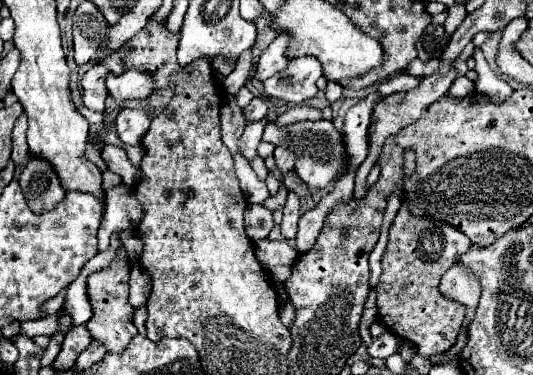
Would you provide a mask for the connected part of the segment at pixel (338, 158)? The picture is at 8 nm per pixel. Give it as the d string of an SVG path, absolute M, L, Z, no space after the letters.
M317 120L317 122L295 122L289 124L285 128L277 128L275 122L267 122L265 132L263 132L263 140L271 142L271 144L289 144L291 150L297 156L295 162L295 170L299 174L299 178L315 188L327 188L329 184L333 184L345 170L347 170L347 146L343 136L337 132L337 128L333 126L333 122L329 120Z

